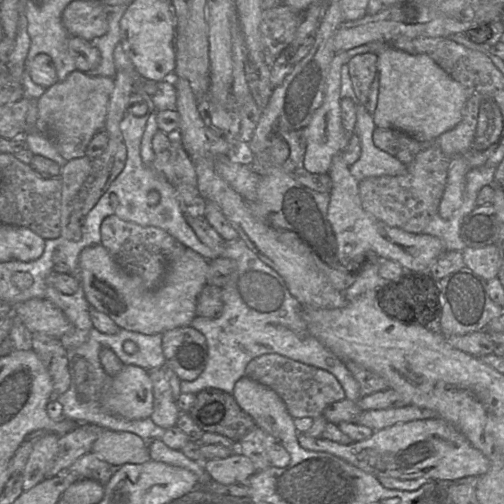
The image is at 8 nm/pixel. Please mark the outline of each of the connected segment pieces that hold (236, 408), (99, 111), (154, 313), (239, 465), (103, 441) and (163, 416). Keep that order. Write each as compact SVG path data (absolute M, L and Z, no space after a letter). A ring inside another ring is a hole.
M216 388L197 393L189 415L204 432L219 434L235 442L257 428L253 418L238 405L232 394Z
M73 71L64 81L49 87L38 99L38 117L34 127L54 144L67 161L85 157L93 137L105 128L113 89L113 77L88 76L82 71Z
M102 244L86 247L80 253L79 266L79 281L91 307L108 315L121 329L154 335L191 324L196 317L197 298L207 285L209 262L196 251L185 247L178 257L169 262L163 280L156 288L148 288L139 276L121 268Z
M239 452L224 459L204 460L203 467L212 480L221 484L247 482L256 473L253 462Z
M104 429L97 435L91 452L99 459L120 467L151 461L148 443L138 435Z
M164 367L148 371L153 386L153 412L150 419L159 427L169 429L176 425L181 412L172 393Z

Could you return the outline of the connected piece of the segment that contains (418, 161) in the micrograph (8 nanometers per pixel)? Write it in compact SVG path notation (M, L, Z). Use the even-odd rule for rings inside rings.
M431 145L420 151L407 165L407 172L398 176L368 177L358 184L359 196L364 210L388 226L400 228L406 232L419 234L438 213L440 201L444 194L448 177L450 158L437 145Z

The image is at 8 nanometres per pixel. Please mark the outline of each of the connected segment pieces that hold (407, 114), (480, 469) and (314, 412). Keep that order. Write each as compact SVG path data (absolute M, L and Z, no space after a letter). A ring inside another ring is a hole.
M390 46L377 56L379 94L373 114L376 127L402 131L420 142L433 142L461 121L466 91L428 55L413 55Z
M441 417L395 424L375 431L366 440L353 441L346 445L327 439L308 437L303 433L299 433L297 439L300 446L306 450L330 453L374 476L389 476L403 480L426 477L435 481L454 481L464 477L479 477L485 474L490 467L488 458L475 448L456 427Z
M265 354L252 359L245 368L245 376L275 391L285 403L292 418L316 418L330 404L343 400L345 392L330 372L292 360L280 354Z

